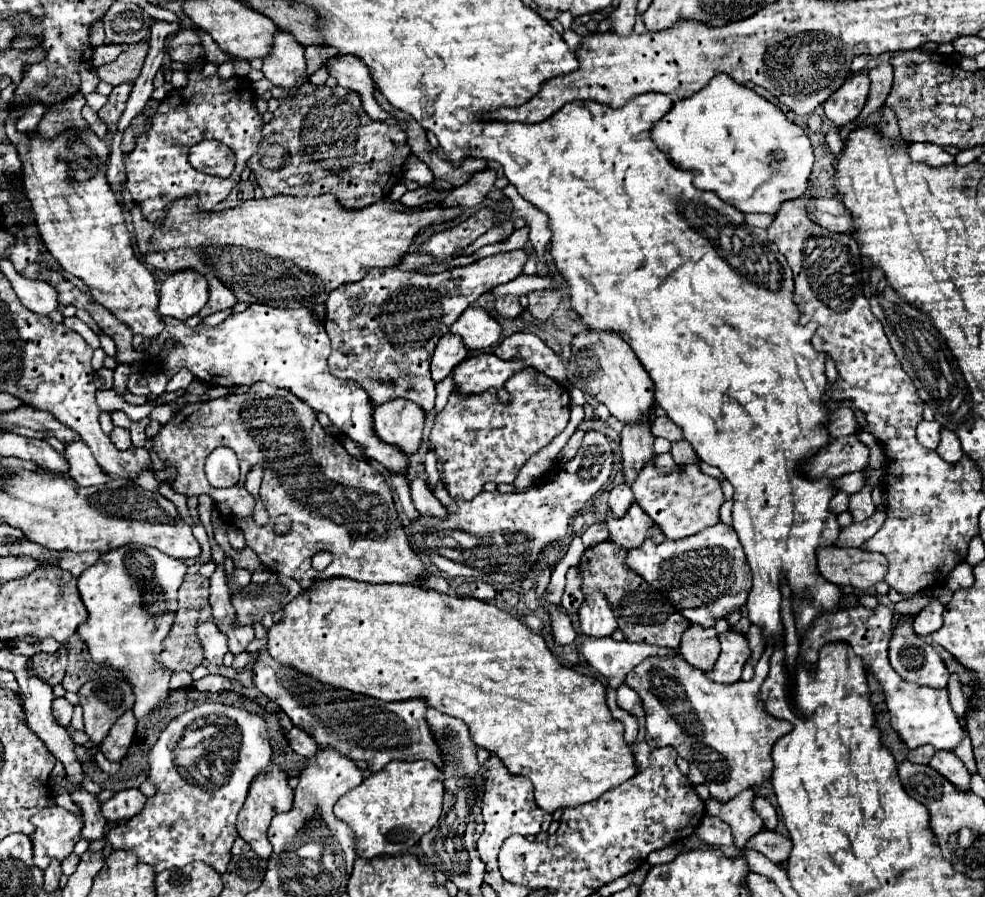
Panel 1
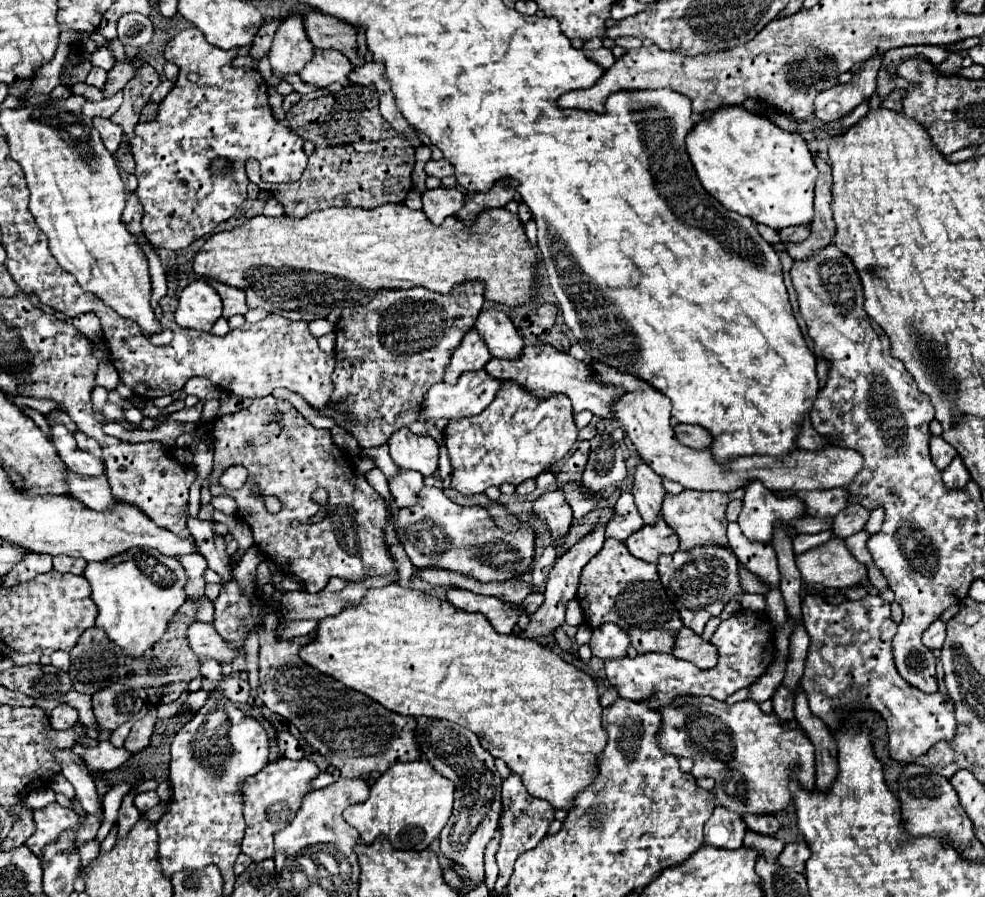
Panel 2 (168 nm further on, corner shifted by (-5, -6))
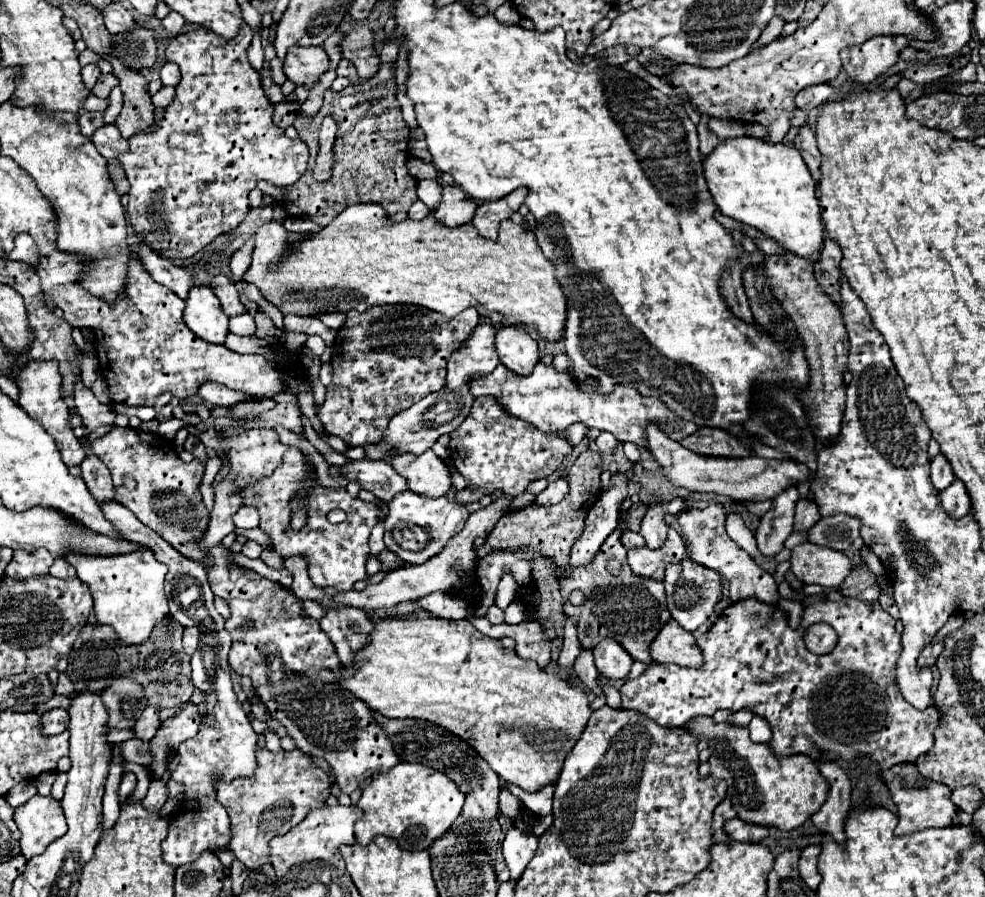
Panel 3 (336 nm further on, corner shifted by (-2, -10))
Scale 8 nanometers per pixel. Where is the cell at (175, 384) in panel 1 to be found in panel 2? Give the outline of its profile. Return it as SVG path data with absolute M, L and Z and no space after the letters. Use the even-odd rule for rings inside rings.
M193 377L187 381L187 385L183 387L185 393L189 395L197 395L201 401L207 401L207 399L217 399L219 397L219 389L217 385L213 385L209 379L205 377Z

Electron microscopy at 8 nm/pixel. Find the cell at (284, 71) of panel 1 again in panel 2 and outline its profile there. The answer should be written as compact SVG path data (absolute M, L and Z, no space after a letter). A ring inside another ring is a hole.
M291 11L281 21L271 45L269 61L273 67L273 75L281 79L283 75L299 73L305 67L305 63L313 57L311 49L311 41L309 37L305 37L301 13Z

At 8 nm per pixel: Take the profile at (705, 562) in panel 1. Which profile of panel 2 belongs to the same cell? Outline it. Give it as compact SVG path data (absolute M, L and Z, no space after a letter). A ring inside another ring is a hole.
M697 547L691 551L677 551L673 555L661 555L657 569L667 595L683 619L683 625L693 629L697 635L703 633L703 627L711 617L719 617L723 607L741 593L737 557L727 547Z

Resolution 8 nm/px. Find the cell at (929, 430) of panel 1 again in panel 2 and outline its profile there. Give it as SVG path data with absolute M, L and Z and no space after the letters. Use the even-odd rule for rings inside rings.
M931 437L931 457L939 471L943 471L955 459L955 455L957 451L943 437Z

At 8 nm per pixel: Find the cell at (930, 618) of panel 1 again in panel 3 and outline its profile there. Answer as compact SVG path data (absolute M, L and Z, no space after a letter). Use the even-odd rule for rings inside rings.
M938 641L938 643L928 643L928 645L922 649L920 657L918 657L918 665L920 665L920 667L932 667L932 665L936 663L938 655L942 653L942 649L944 649L944 643L942 643L942 641Z

